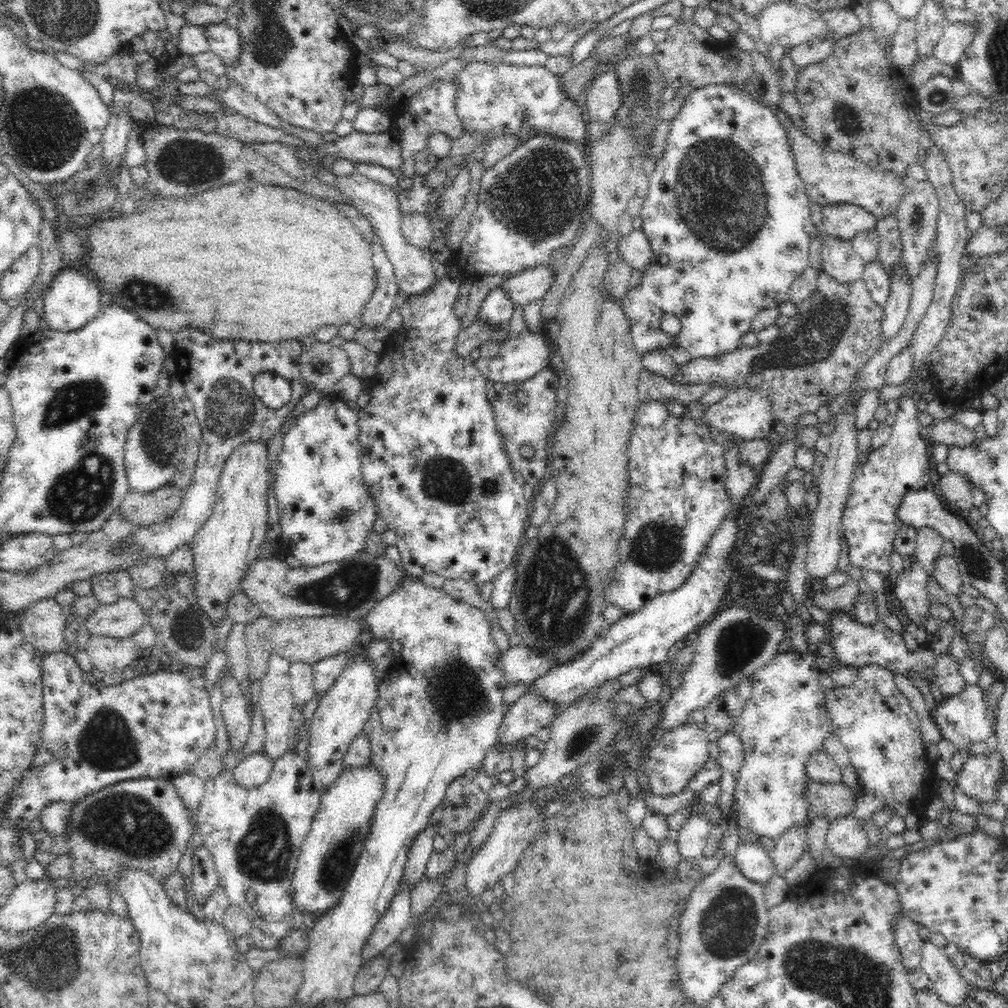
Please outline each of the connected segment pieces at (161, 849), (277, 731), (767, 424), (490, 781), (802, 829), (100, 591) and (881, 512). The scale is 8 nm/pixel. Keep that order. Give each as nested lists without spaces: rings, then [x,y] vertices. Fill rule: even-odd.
[[[138,778],[138,780],[124,780],[106,788],[100,788],[94,794],[88,794],[72,804],[70,814],[70,834],[66,842],[70,846],[72,858],[72,874],[80,887],[94,888],[98,884],[89,885],[87,878],[93,875],[104,878],[111,885],[108,890],[117,890],[118,874],[124,869],[134,869],[148,872],[155,880],[164,884],[164,880],[177,871],[178,862],[193,839],[192,827],[197,824],[196,817],[189,814],[180,795],[177,793],[173,781],[163,778]]]
[[[272,653],[268,657],[268,668],[264,678],[261,680],[262,691],[259,696],[259,706],[265,724],[265,741],[262,745],[262,752],[270,760],[278,760],[288,750],[288,734],[290,734],[290,716],[294,712],[294,696],[292,689],[292,677],[290,677],[291,662]]]
[[[742,386],[736,388],[720,400],[717,404],[706,406],[704,416],[697,421],[698,425],[718,430],[721,434],[732,435],[743,441],[764,439],[774,429],[774,417],[772,417],[772,403],[766,391],[761,388]]]
[[[481,765],[476,770],[472,768],[472,770],[464,772],[460,778],[456,778],[454,782],[448,784],[444,800],[442,800],[443,816],[434,828],[436,829],[433,837],[434,851],[440,852],[446,850],[446,848],[453,844],[457,833],[465,831],[471,834],[474,822],[480,818],[480,814],[486,809],[485,804],[488,802],[490,788],[498,784],[498,782],[500,782],[498,775],[487,773]]]
[[[794,826],[774,840],[774,846],[769,850],[769,857],[775,864],[776,875],[783,877],[798,862],[801,854],[808,847],[807,830],[806,826]]]
[[[112,571],[91,576],[91,594],[101,605],[109,605],[119,598],[134,598],[135,584],[126,571]]]
[[[902,396],[898,400],[898,413],[895,415],[895,424],[891,426],[891,438],[887,444],[880,449],[870,450],[868,452],[868,460],[865,464],[858,464],[854,470],[850,490],[848,492],[848,500],[845,502],[841,518],[841,528],[843,529],[846,543],[848,543],[848,556],[850,560],[851,570],[868,569],[882,575],[882,579],[886,580],[892,570],[890,562],[890,554],[894,549],[894,538],[896,532],[900,532],[900,527],[906,524],[897,519],[896,509],[900,504],[901,498],[906,491],[912,489],[929,488],[930,472],[932,472],[932,460],[930,460],[930,442],[926,439],[923,429],[918,420],[918,406],[916,398],[912,396]]]

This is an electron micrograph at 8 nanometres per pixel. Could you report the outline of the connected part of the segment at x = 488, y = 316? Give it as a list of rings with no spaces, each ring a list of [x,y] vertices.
[[[500,287],[492,289],[483,299],[476,320],[494,327],[503,327],[509,324],[514,311],[514,303],[510,295]]]

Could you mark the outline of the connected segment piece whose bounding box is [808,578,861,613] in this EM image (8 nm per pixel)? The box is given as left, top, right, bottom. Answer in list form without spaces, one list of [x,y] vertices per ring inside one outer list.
[[[849,578],[848,581],[835,589],[816,592],[813,589],[808,591],[808,597],[818,608],[828,612],[847,611],[850,612],[851,606],[856,602],[861,590],[858,588],[858,579]]]

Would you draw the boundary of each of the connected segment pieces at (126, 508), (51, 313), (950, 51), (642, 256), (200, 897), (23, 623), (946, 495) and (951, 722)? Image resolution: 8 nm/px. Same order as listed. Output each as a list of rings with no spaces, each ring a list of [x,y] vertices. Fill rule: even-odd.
[[[172,484],[160,486],[160,490],[146,494],[128,490],[121,502],[119,513],[133,527],[161,523],[176,512],[184,493],[184,490]]]
[[[66,267],[56,276],[43,297],[43,327],[62,332],[74,332],[96,318],[102,308],[102,290],[98,288],[92,276],[81,267]]]
[[[949,23],[934,48],[933,56],[942,64],[956,66],[962,59],[966,46],[973,39],[974,33],[975,28],[971,24]]]
[[[633,230],[626,235],[618,235],[619,258],[640,272],[648,268],[654,260],[648,237],[641,230]]]
[[[204,845],[194,850],[191,877],[192,901],[204,907],[209,896],[219,886],[219,875],[212,853]]]
[[[53,597],[31,604],[19,613],[18,625],[25,640],[41,654],[65,650],[66,611]]]
[[[948,471],[940,478],[940,494],[942,501],[951,511],[956,511],[967,515],[972,508],[972,483],[968,478],[952,471]]]
[[[966,684],[965,690],[956,697],[946,698],[944,701],[935,701],[935,714],[930,715],[932,722],[938,726],[943,738],[952,742],[957,752],[968,754],[968,746],[974,742],[984,742],[995,734],[997,723],[997,708],[988,710],[985,702],[986,691],[983,691],[978,684]]]

